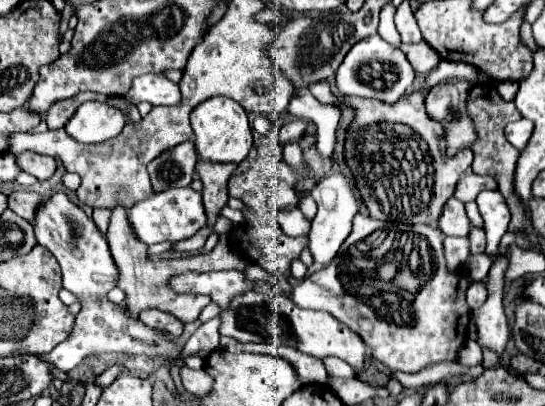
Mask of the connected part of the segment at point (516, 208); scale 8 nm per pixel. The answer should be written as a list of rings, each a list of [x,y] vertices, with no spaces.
[[[490,83],[490,85],[474,85],[468,93],[468,113],[472,115],[474,119],[474,125],[476,125],[476,131],[478,131],[478,141],[476,145],[472,147],[474,151],[474,163],[472,163],[472,169],[478,173],[478,175],[492,175],[498,183],[498,191],[504,195],[506,199],[506,205],[512,213],[512,221],[510,221],[510,231],[514,229],[522,229],[528,223],[528,217],[524,217],[524,205],[520,205],[520,201],[516,199],[514,195],[514,189],[512,189],[512,181],[514,181],[514,169],[516,169],[516,161],[518,161],[518,155],[520,151],[516,147],[512,147],[506,137],[504,137],[504,127],[510,123],[510,121],[518,121],[522,115],[518,113],[516,105],[512,101],[504,101],[498,93],[496,93],[496,85]]]

